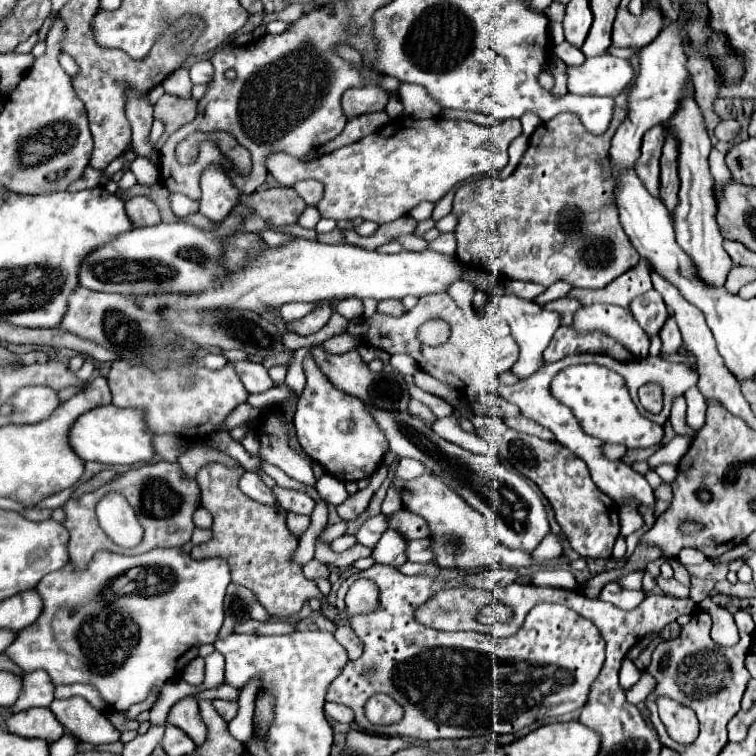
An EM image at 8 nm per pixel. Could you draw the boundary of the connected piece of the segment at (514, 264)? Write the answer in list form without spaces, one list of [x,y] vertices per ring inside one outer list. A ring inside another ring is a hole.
[[[616,106],[608,132],[600,136],[588,134],[588,130],[580,126],[580,118],[572,118],[572,114],[558,114],[534,130],[528,150],[506,180],[486,176],[482,180],[460,186],[452,208],[452,212],[458,216],[458,226],[454,230],[458,240],[458,260],[468,268],[500,272],[512,280],[536,282],[544,286],[564,280],[576,288],[604,288],[614,278],[636,266],[640,256],[622,230],[614,198],[614,176],[608,170],[610,140],[616,128],[624,122],[626,114],[628,112],[624,108]],[[486,190],[494,190],[494,200],[488,200]],[[572,214],[580,218],[576,230],[568,230],[564,226]]]

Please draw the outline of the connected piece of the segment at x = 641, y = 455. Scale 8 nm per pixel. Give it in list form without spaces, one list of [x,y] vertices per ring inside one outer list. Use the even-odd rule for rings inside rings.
[[[652,446],[652,448],[644,448],[644,450],[628,450],[624,462],[634,462],[634,460],[648,460],[648,456],[652,456],[660,446]]]

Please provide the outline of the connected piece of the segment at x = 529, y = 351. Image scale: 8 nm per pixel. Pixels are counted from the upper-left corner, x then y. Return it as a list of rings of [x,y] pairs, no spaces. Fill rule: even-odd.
[[[496,278],[492,282],[492,290],[494,290],[494,294],[500,296],[500,300],[502,300],[502,308],[500,308],[502,316],[510,324],[512,336],[520,346],[520,356],[518,356],[512,372],[518,374],[520,378],[526,378],[528,374],[534,374],[542,366],[542,352],[548,348],[554,332],[562,326],[562,316],[560,316],[560,312],[550,312],[550,310],[546,310],[544,306],[540,306],[536,302],[528,302],[528,300],[518,298],[516,294],[508,294],[504,278]]]

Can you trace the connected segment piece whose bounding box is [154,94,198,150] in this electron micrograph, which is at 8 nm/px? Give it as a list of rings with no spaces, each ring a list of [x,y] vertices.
[[[164,94],[156,104],[154,104],[154,118],[164,122],[164,134],[156,142],[156,150],[160,150],[166,142],[166,138],[178,130],[180,126],[188,124],[196,116],[196,106],[198,102],[194,98],[178,98],[172,94]]]

